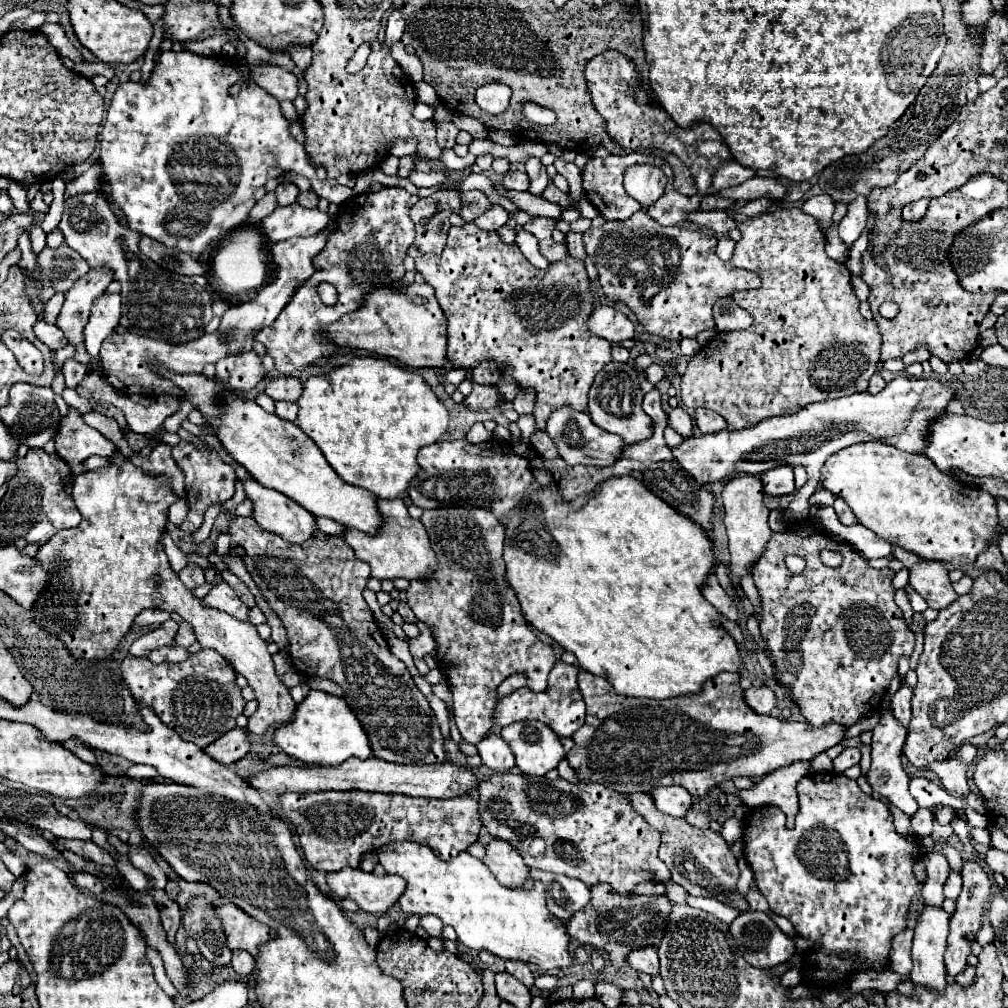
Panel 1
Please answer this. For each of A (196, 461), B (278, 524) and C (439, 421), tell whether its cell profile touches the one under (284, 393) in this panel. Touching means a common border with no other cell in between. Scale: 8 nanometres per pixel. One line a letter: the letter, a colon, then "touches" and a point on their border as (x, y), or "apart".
A: apart
B: apart
C: touches (302, 390)

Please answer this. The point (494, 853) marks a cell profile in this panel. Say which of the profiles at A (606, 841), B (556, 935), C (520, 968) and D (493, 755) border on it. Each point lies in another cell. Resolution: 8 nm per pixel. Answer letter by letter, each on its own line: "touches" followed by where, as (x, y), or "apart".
A: touches (516, 850)
B: touches (497, 878)
C: apart
D: apart

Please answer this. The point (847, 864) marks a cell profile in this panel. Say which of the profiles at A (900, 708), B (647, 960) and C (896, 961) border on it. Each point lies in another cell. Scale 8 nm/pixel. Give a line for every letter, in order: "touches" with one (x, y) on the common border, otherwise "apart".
A: apart
B: apart
C: touches (891, 945)

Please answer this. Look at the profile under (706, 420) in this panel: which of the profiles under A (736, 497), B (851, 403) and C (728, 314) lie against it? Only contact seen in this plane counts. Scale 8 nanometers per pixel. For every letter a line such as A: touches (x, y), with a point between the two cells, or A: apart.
A: apart
B: touches (715, 432)
C: apart

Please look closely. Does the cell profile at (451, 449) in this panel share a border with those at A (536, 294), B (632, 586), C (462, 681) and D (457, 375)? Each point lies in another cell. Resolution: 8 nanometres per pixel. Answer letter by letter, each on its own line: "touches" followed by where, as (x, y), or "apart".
A: apart
B: touches (518, 505)
C: touches (468, 507)
D: apart

